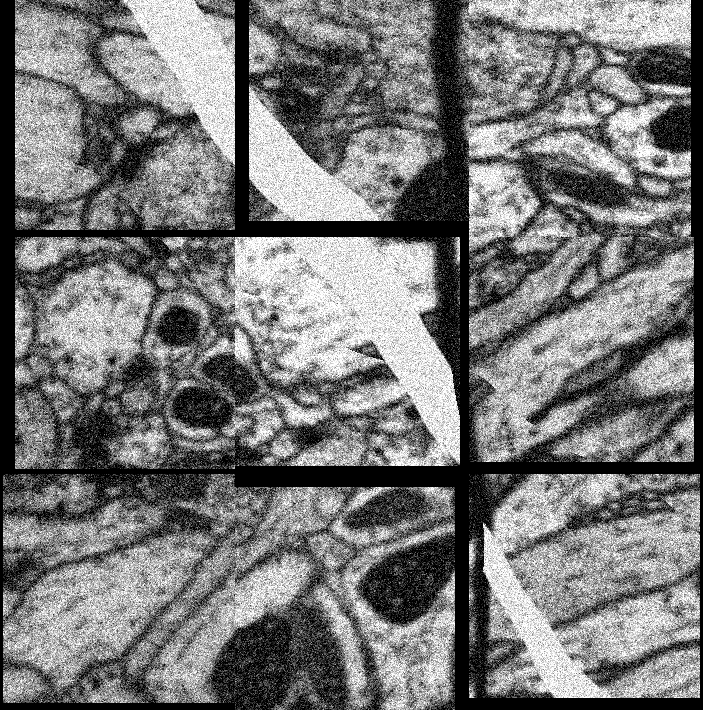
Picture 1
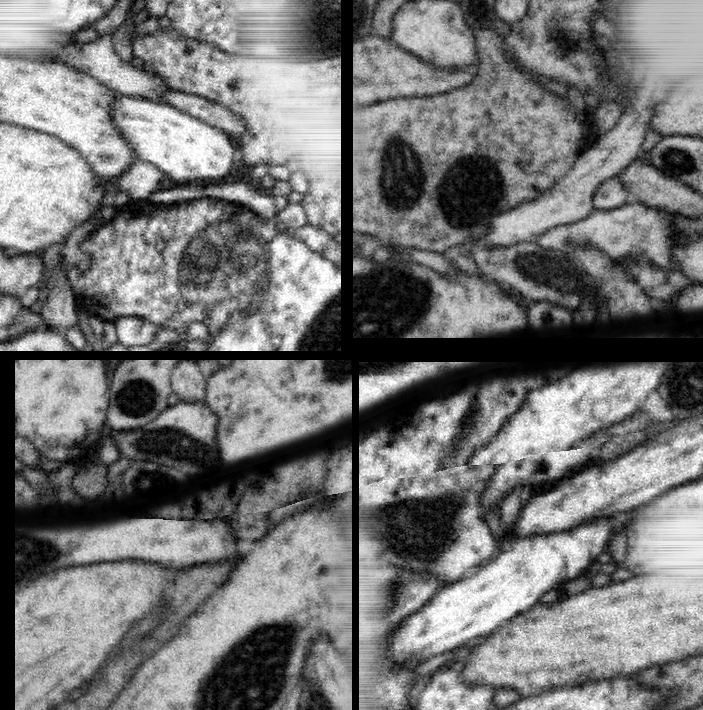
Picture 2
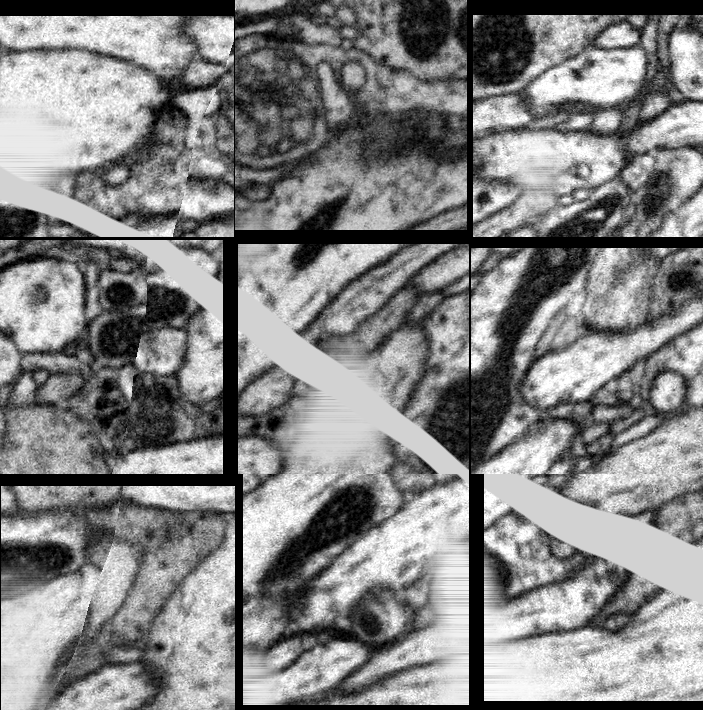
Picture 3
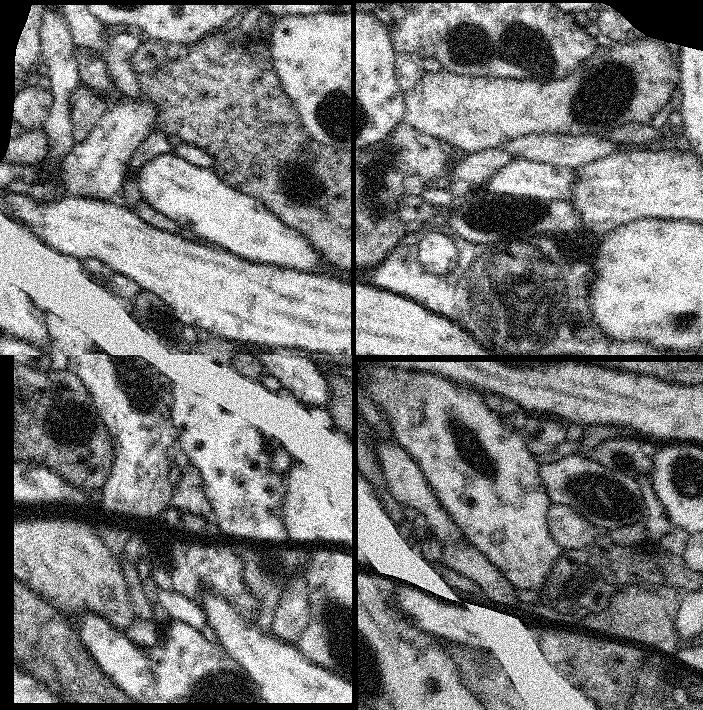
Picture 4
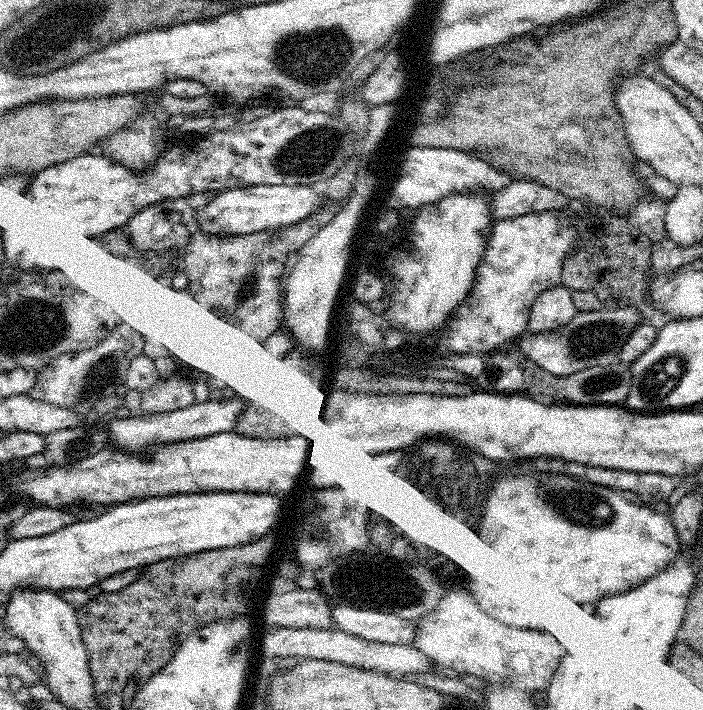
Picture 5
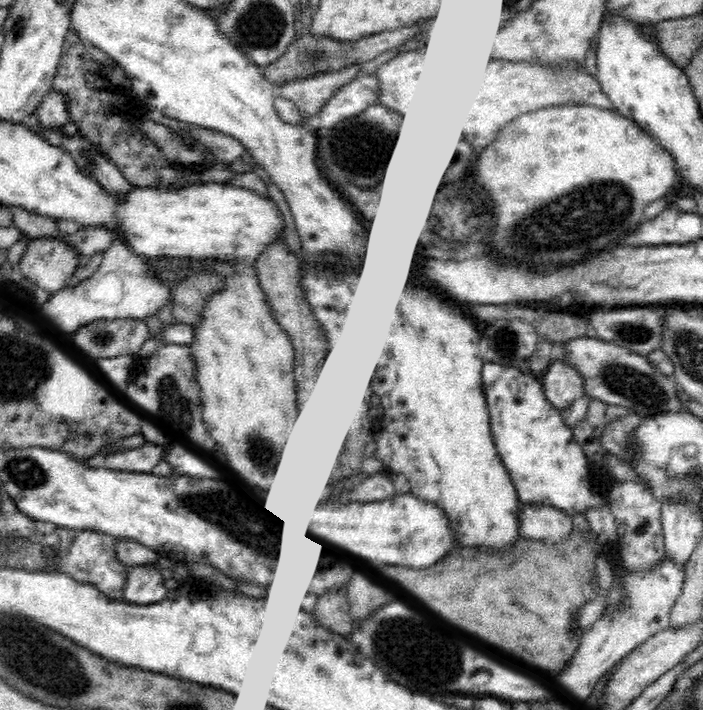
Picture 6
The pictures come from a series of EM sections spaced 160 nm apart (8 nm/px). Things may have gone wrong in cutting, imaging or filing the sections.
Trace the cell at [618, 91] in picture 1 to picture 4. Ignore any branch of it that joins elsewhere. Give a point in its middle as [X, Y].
[28, 150]

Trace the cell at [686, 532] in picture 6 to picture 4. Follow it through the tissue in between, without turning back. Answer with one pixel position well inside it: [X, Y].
[697, 612]

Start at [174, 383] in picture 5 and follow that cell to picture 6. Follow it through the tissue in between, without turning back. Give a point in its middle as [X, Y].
[102, 340]

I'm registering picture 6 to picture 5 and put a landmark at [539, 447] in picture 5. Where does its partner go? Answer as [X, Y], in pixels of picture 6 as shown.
[559, 259]

